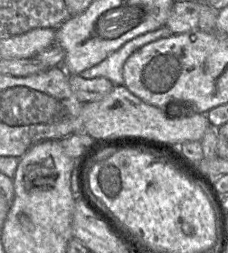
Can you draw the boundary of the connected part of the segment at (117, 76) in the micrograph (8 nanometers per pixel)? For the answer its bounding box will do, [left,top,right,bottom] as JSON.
[79,26,173,86]

